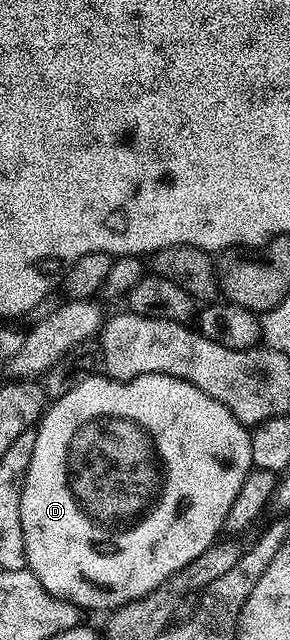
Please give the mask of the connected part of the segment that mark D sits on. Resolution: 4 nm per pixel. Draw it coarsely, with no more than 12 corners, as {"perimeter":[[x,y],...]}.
{"perimeter":[[161,373],[45,408],[24,559],[82,611],[217,544],[254,468]]}

